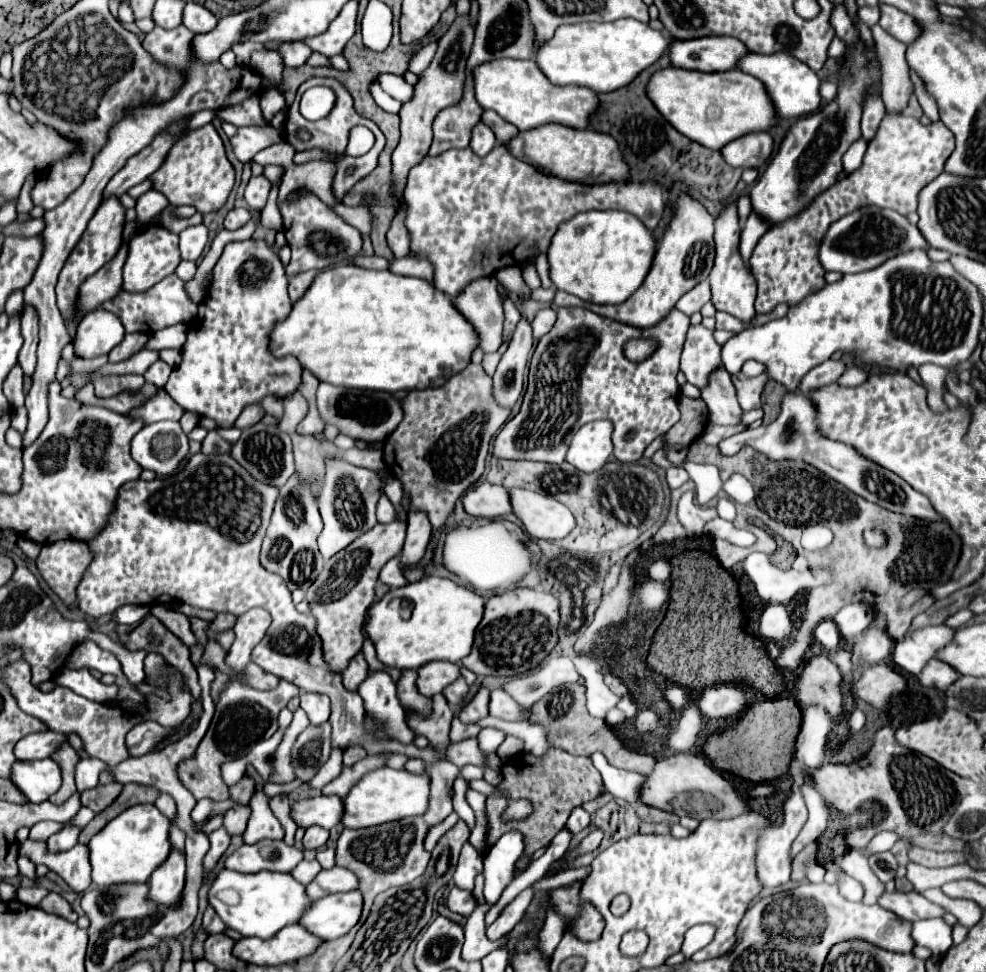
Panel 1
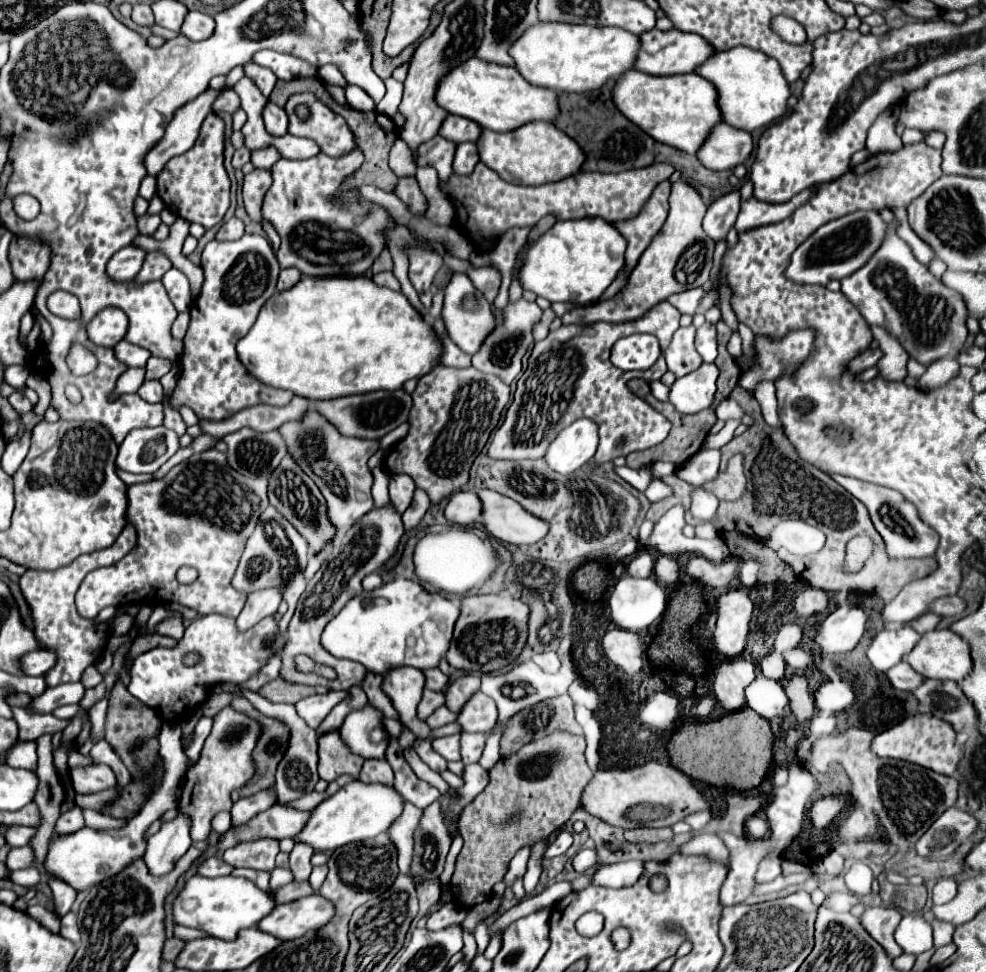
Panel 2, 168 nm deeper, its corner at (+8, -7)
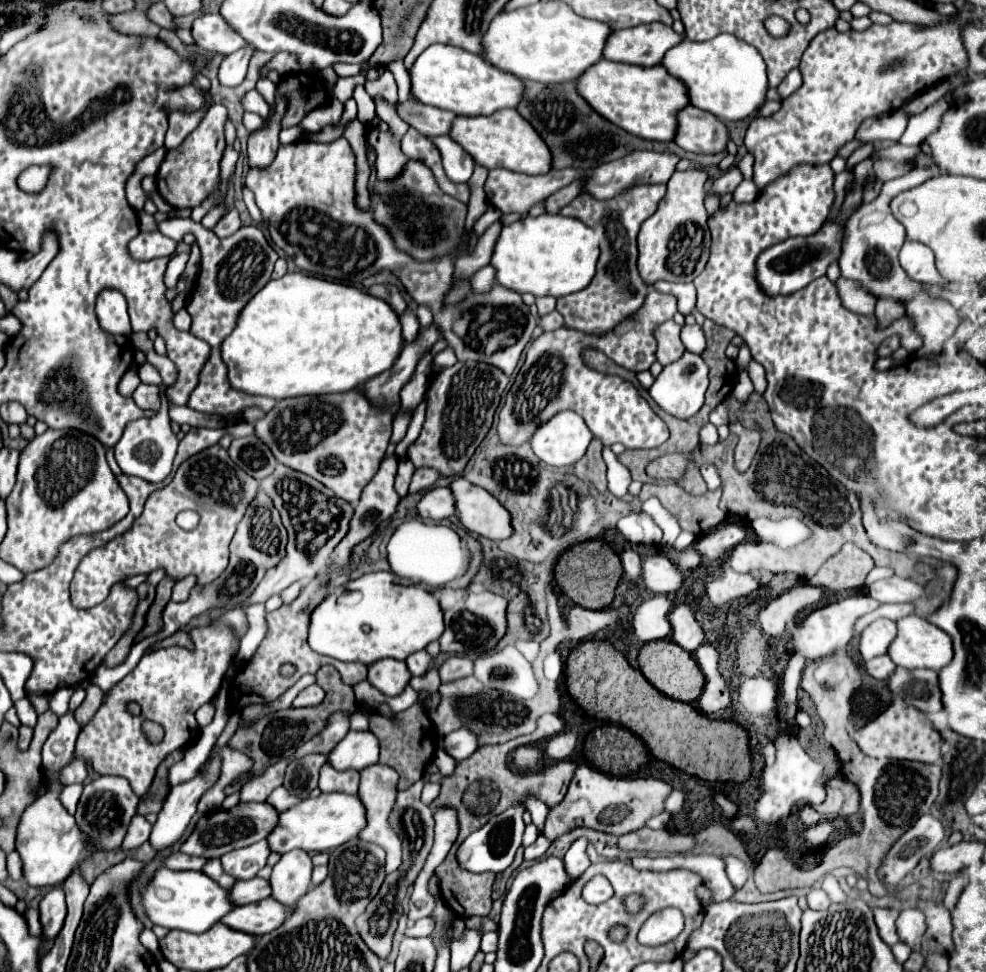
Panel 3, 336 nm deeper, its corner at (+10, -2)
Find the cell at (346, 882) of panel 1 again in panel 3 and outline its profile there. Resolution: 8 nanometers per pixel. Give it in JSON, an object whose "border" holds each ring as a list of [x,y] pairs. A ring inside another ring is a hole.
{"border":[[[252,878],[252,880],[240,880],[232,886],[232,900],[236,904],[250,904],[260,902],[272,894],[272,888],[268,886],[268,880],[264,878]]]}

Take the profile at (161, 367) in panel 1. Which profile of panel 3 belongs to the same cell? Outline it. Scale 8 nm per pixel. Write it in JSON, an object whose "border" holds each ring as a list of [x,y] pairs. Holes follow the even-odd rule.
{"border":[[[140,384],[134,394],[134,402],[144,410],[158,410],[160,408],[160,388],[154,384]]]}

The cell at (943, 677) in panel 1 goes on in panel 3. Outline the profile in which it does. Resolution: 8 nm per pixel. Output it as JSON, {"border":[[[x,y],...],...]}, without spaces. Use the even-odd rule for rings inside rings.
{"border":[[[878,656],[878,658],[872,658],[866,662],[866,670],[870,676],[874,676],[878,680],[888,680],[894,674],[896,664],[888,656]]]}

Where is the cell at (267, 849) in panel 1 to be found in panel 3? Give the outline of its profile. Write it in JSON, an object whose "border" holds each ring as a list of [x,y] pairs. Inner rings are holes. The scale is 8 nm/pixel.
{"border":[[[178,852],[178,854],[172,854],[170,858],[166,858],[164,864],[172,870],[200,870],[200,868],[204,868],[206,862],[208,862],[206,858],[196,858],[196,856]]]}

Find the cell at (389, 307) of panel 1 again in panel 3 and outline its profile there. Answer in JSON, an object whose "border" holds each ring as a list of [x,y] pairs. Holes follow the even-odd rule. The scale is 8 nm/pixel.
{"border":[[[294,272],[270,280],[244,306],[234,332],[222,344],[222,360],[228,366],[232,388],[284,400],[294,396],[350,392],[384,370],[390,370],[400,356],[402,346],[404,336],[400,318],[382,298],[356,286]]]}

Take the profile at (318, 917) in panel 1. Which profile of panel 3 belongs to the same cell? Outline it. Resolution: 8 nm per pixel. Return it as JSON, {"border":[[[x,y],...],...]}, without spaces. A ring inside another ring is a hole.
{"border":[[[266,898],[262,902],[236,906],[230,914],[222,918],[222,922],[234,930],[264,936],[276,930],[276,926],[282,926],[294,912],[296,908],[288,910],[286,906],[280,906],[280,902],[276,902],[274,898]]]}

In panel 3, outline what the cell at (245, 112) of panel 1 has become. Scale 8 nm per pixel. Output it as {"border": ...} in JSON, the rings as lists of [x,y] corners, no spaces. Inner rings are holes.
{"border":[[[244,112],[244,116],[242,116],[242,124],[246,126],[248,132],[258,130],[258,128],[262,126],[262,122],[264,122],[264,120],[262,120],[258,114],[252,114],[252,112]]]}

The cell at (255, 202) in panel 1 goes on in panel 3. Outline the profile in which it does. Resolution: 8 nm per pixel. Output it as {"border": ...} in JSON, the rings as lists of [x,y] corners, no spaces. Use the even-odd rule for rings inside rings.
{"border":[[[276,94],[276,108],[270,120],[270,126],[254,132],[248,138],[248,166],[250,168],[268,168],[272,164],[272,158],[276,156],[276,150],[280,146],[278,132],[280,132],[280,118],[284,114],[286,102],[280,94]]]}

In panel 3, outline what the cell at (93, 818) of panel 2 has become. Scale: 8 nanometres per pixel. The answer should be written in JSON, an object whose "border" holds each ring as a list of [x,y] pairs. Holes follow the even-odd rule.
{"border":[[[135,815],[132,822],[128,824],[128,832],[124,836],[124,850],[134,850],[140,844],[149,840],[152,824],[142,815]]]}

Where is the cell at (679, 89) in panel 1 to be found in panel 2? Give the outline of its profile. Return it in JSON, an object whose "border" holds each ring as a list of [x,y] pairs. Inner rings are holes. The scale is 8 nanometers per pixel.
{"border":[[[626,71],[612,87],[612,101],[622,111],[622,115],[638,125],[644,133],[648,133],[658,143],[666,143],[670,147],[678,147],[694,155],[706,139],[706,131],[720,123],[720,111],[716,107],[716,91],[714,85],[706,83],[706,79],[684,73],[684,75],[668,75],[668,77],[650,77],[642,75],[642,71]]]}

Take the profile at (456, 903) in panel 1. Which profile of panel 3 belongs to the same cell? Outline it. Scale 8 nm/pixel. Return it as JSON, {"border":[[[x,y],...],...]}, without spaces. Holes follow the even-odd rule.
{"border":[[[426,916],[426,918],[418,920],[412,928],[408,928],[406,936],[416,936],[416,938],[418,936],[430,936],[434,932],[434,928],[436,928],[436,920],[432,916]]]}

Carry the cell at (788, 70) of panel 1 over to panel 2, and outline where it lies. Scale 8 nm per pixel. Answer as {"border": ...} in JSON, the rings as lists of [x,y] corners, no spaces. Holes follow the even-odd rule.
{"border":[[[738,45],[726,51],[716,51],[702,65],[694,69],[696,75],[714,83],[718,91],[718,109],[722,121],[744,131],[754,131],[768,127],[778,121],[788,109],[786,101],[790,97],[790,87],[782,79],[782,71],[778,71],[778,61],[762,55],[762,51]]]}

